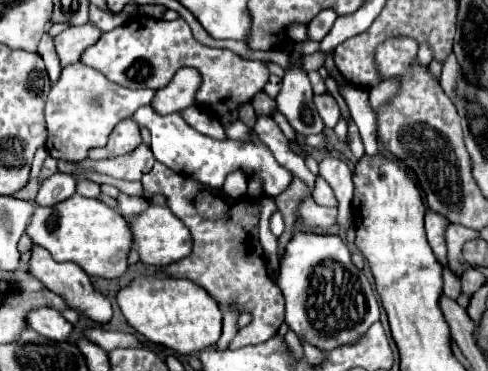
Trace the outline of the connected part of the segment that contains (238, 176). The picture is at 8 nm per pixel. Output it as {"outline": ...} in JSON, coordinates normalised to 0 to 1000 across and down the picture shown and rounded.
{"outline":[[[477,458],[477,464],[465,474],[465,485],[461,485],[461,496],[457,496],[457,512],[461,512],[469,528],[477,528],[477,534],[502,528],[502,523],[506,523],[506,474],[502,474],[502,464]]]}

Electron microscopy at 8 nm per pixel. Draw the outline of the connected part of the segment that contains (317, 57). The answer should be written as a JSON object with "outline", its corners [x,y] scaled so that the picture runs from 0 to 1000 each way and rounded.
{"outline":[[[645,140],[633,151],[623,151],[617,175],[621,189],[631,197],[635,191],[652,189],[666,170],[670,143],[662,146],[660,140]]]}

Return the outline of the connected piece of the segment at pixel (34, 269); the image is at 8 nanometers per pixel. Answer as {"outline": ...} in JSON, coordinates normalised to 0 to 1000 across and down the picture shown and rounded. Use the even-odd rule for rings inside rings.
{"outline":[[[68,663],[68,690],[64,690],[64,706],[59,706],[59,733],[68,744],[76,744],[105,787],[121,792],[125,803],[133,803],[133,819],[150,836],[158,836],[162,846],[178,852],[182,863],[199,868],[199,873],[219,873],[232,852],[232,836],[227,836],[227,814],[191,776],[182,744],[150,706],[137,706],[137,712],[121,712],[105,695],[105,685],[84,668],[84,663]]]}

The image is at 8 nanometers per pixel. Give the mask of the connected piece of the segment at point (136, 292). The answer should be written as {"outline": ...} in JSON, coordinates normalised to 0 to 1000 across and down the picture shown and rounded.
{"outline":[[[281,744],[240,792],[240,819],[260,868],[305,922],[350,938],[367,954],[404,954],[445,927],[457,841],[420,776],[379,749]]]}

